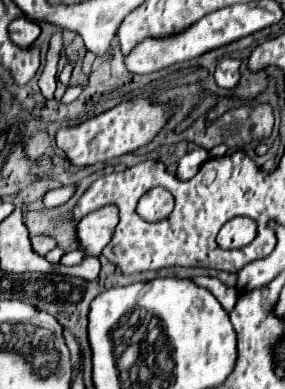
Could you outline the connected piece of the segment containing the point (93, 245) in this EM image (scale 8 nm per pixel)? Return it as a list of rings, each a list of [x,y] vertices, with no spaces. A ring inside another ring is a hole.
[[[103,206],[101,210],[95,210],[93,214],[87,214],[81,222],[77,222],[75,234],[85,256],[101,254],[101,250],[113,236],[117,222],[119,222],[117,206]]]

